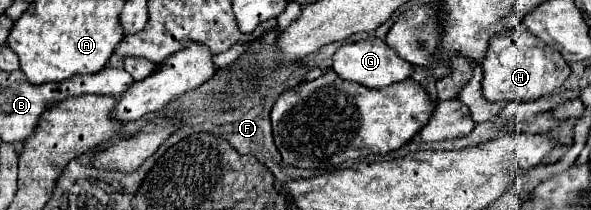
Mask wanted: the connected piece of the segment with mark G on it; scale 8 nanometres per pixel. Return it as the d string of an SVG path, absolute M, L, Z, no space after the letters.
M372 37L372 39L362 39L362 41L354 41L354 43L346 43L342 45L336 53L334 53L334 65L332 69L346 81L356 81L364 87L370 89L384 89L392 83L404 81L412 75L412 65L408 61L404 61L384 39Z

